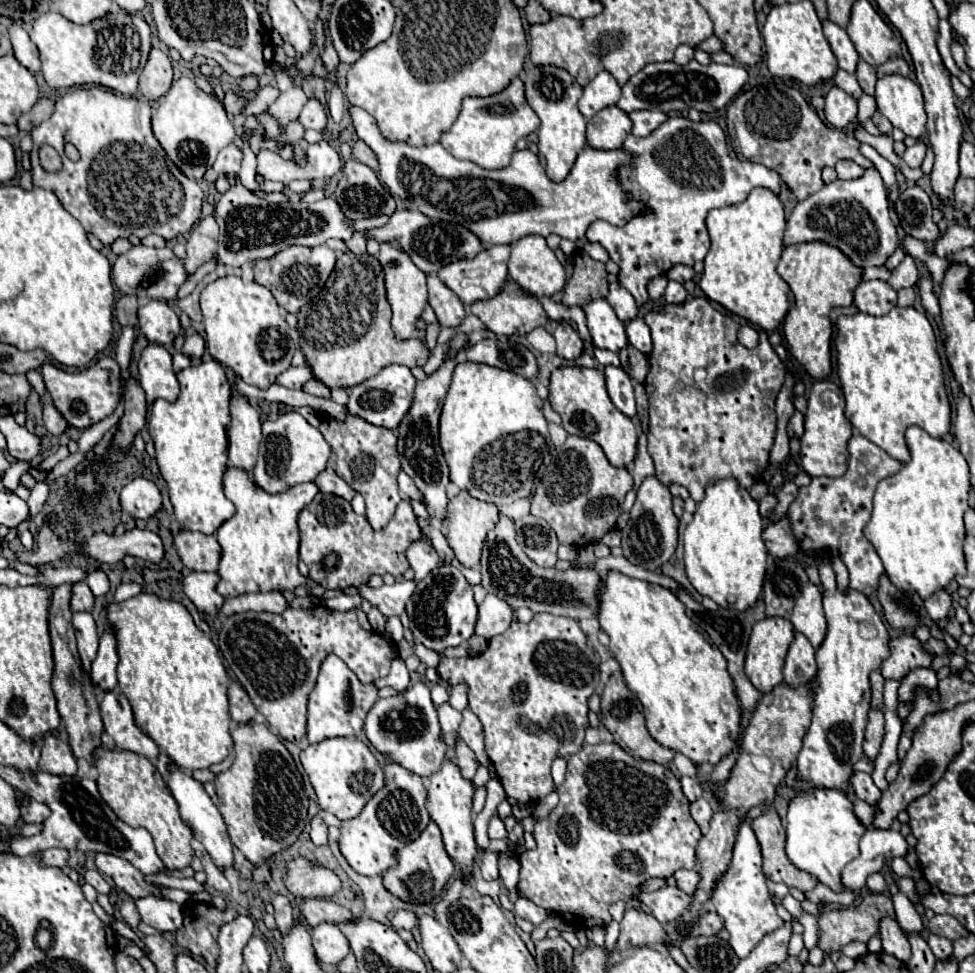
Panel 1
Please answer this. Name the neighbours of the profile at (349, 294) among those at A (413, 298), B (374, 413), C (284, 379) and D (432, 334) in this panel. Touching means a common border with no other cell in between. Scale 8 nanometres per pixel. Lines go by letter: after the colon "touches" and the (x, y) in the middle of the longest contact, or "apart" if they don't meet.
A: touches (390, 307)
B: touches (380, 371)
C: touches (311, 369)
D: touches (426, 344)

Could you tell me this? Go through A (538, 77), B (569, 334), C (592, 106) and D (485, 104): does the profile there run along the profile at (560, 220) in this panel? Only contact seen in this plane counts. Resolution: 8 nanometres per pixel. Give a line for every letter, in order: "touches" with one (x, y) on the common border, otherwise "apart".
A: touches (567, 174)
B: apart
C: apart
D: touches (474, 162)

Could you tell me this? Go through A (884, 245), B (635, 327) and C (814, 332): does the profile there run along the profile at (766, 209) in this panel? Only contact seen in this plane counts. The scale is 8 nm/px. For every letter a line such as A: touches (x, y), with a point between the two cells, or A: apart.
A: touches (784, 232)
B: apart
C: touches (781, 276)

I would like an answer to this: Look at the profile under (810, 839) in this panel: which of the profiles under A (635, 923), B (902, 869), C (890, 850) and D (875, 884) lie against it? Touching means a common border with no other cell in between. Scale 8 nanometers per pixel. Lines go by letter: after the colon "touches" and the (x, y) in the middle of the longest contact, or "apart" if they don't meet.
A: apart
B: apart
C: touches (852, 860)
D: apart

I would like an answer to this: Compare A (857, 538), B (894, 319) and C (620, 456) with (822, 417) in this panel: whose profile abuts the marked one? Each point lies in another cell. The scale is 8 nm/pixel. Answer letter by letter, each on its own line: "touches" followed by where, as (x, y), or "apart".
A: touches (828, 476)
B: touches (844, 409)
C: apart

